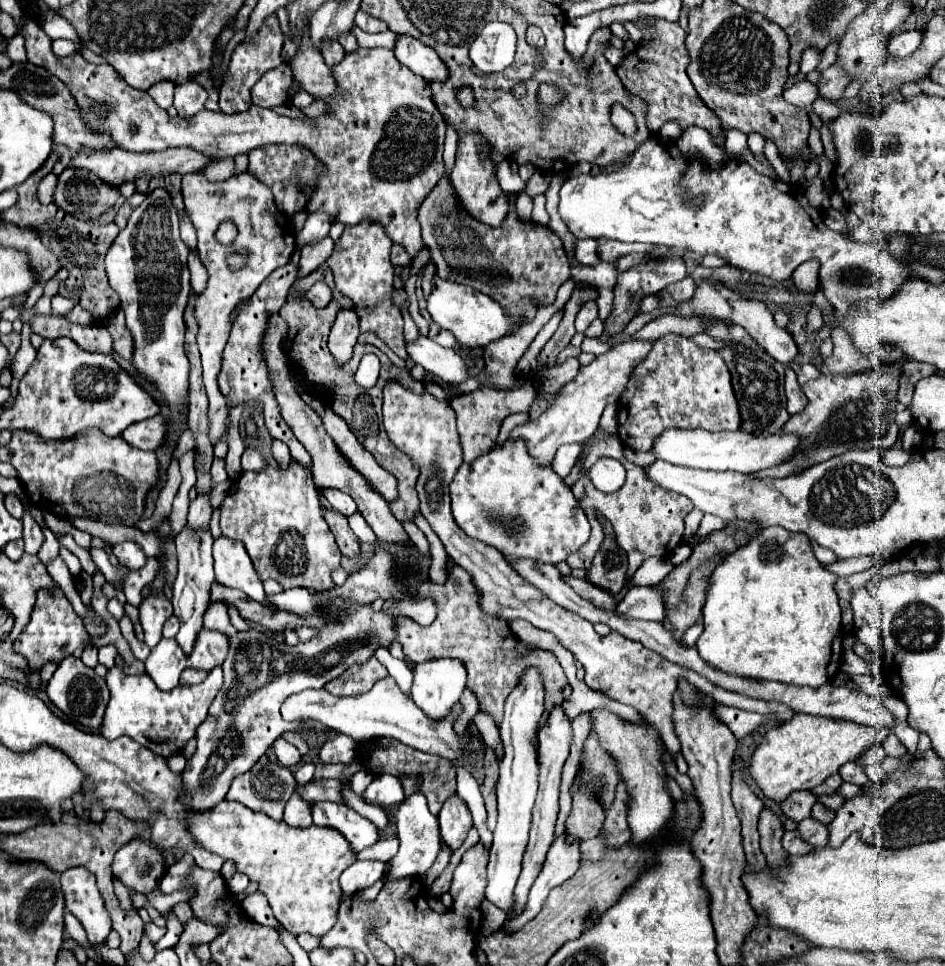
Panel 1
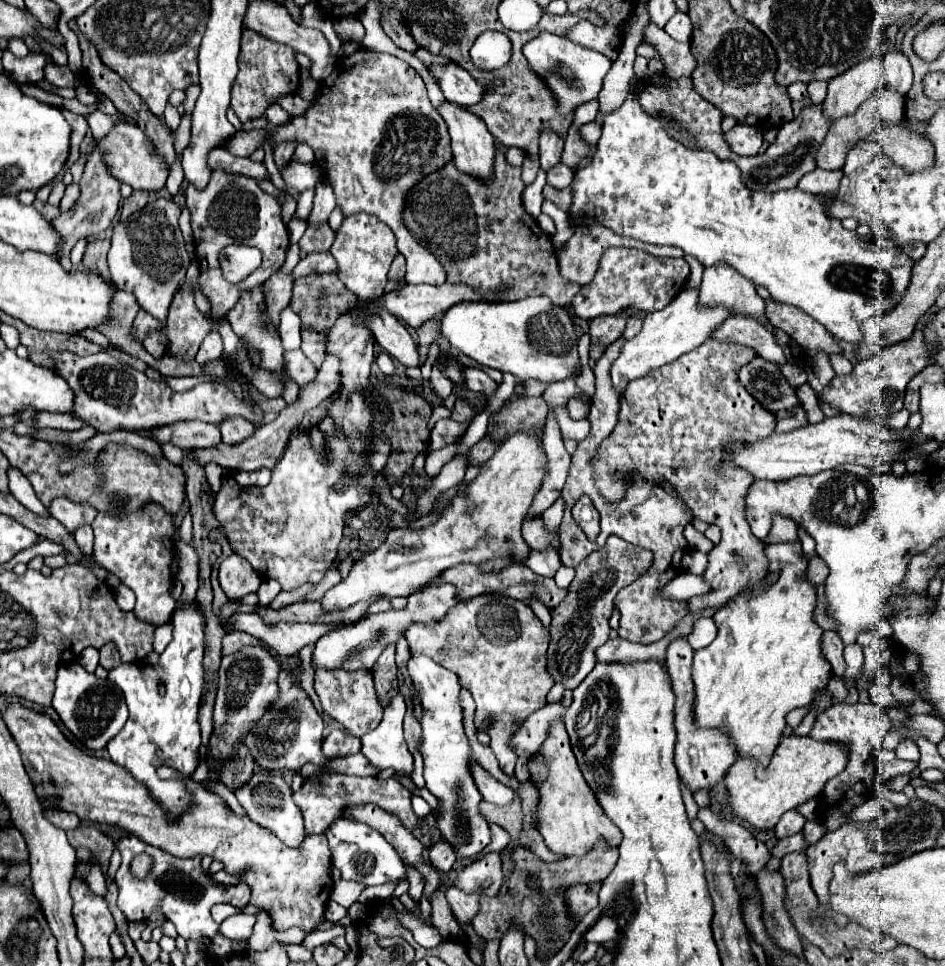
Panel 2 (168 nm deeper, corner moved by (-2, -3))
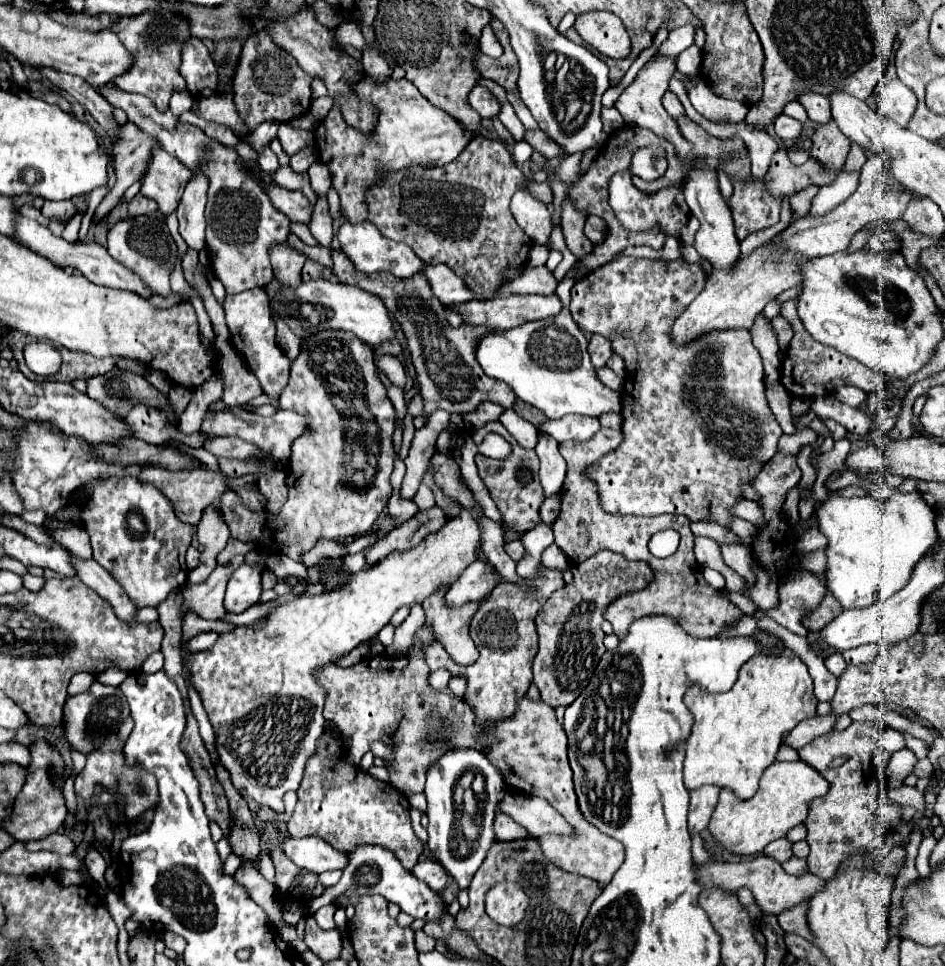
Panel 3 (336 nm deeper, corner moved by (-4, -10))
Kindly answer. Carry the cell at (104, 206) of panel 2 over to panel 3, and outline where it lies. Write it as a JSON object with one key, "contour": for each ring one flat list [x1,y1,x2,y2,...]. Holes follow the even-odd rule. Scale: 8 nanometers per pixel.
{"contour":[[129,121,127,125,121,127,119,145,115,145,117,181,115,181,115,187,109,191,109,195,97,207,93,221,103,219,119,203,125,189,147,173,149,159,157,147,159,147,157,139,151,135,145,135,135,123]]}

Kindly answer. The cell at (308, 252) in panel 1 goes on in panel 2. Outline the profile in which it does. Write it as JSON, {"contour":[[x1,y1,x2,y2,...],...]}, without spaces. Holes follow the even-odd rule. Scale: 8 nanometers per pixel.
{"contour":[[307,226,303,238,299,240,299,248,303,252,327,252,335,242,335,232,329,226]]}

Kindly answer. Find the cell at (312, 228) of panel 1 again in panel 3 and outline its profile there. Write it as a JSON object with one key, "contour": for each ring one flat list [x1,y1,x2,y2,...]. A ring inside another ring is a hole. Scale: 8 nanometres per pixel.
{"contour":[[315,161,309,167,309,177,311,177,311,187,317,195,325,195,327,189,331,187,331,173,321,161]]}

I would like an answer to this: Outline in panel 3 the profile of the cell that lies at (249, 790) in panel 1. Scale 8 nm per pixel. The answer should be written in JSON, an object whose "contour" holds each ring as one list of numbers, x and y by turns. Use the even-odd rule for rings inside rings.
{"contour":[[287,837,283,841,283,851,299,869,307,869,313,873,333,869,343,871,347,867,347,853,331,849,331,845,327,845,321,837,303,837,303,839]]}

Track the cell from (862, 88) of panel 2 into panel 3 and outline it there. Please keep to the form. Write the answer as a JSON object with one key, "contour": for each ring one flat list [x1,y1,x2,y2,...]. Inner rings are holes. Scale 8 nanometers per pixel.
{"contour":[[829,121,827,125,821,125,815,131,811,141,813,141,811,157,819,161,819,165,823,165,825,169,841,173,849,153,851,139,843,137,843,133,839,133,839,127,833,121]]}

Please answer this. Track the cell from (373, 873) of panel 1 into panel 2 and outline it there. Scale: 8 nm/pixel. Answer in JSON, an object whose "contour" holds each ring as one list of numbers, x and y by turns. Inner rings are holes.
{"contour":[[337,880,333,886,333,894,331,900,335,900,337,904,349,908,353,902,357,902,359,894,365,890,363,882,357,880]]}

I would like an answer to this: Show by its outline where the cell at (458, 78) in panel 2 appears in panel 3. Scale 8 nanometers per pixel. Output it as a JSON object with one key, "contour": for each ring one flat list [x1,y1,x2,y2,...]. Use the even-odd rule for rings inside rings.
{"contour":[[477,85,471,93,469,93,469,103,471,107,481,115,481,117,493,117,493,115,499,115,501,111,501,103,499,99,487,89,487,87,481,87]]}

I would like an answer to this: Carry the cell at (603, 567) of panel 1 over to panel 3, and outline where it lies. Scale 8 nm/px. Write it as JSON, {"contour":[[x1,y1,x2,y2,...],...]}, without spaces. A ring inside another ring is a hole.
{"contour":[[599,551,593,557,585,559,581,565,573,567,573,581,569,585,565,585,563,589,555,591,545,605,541,607,541,611,535,617,535,625,537,625,537,633,539,633,539,651,533,659,533,681,539,687,541,699,543,703,555,707,569,707,579,695,581,691,587,687,595,665,599,663,601,655,605,653,605,645,603,645,603,637,605,633,601,631,601,623,605,621,603,617,603,609,607,609,607,605,623,595,623,593,631,593,631,591,639,591,645,585,649,585,653,573,649,569,649,565,643,565,641,561,623,561,617,553,611,551]]}

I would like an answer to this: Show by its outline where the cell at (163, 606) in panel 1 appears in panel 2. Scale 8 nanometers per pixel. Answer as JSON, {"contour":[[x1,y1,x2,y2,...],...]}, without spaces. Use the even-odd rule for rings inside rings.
{"contour":[[155,504,145,506,141,512,129,514,125,518,111,518,105,516,101,520,101,514,95,518,95,546,93,546,93,558,97,560,99,566,105,570,117,574,125,586,129,586,135,596,135,616,141,622,161,626,171,620,171,614,177,606,169,594,171,586,171,574,169,574,169,564,173,560,173,542,171,536,175,532,173,516,161,510],[167,538,167,546,165,546]]}

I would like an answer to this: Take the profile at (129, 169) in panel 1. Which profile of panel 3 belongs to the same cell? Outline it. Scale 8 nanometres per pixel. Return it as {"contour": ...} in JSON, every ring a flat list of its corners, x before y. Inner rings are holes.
{"contour":[[265,183,265,189,273,201,273,205,285,213,293,223,303,223,303,225,309,225,311,221,311,213,313,213,313,205,309,203,309,199,299,193,299,191,289,191,289,189,283,189,279,185,271,185,271,183]]}

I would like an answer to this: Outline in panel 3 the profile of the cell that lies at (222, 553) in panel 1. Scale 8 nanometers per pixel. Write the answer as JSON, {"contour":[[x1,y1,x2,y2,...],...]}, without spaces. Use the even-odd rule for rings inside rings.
{"contour":[[243,563,233,571,227,583,223,607,227,613,243,613,259,601,263,563]]}

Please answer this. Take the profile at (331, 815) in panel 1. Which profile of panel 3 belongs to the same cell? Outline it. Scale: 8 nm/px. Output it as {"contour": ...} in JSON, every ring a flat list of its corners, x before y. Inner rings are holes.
{"contour":[[363,845,363,849,355,849,355,853,349,853,349,865,343,871,341,881,335,887,329,887,321,897,317,897,309,903,311,913,315,913,323,905,333,903,333,899,337,895,341,895,343,891,349,891,349,889,357,891,357,893,379,893,387,901,397,903,401,907,401,911,405,911,407,915,411,915,415,919,423,919,425,923,439,923,445,913,445,903,441,901,441,897,437,893,427,889,427,885,423,885,423,881,411,877,411,871,403,869,403,865,399,865,399,859,391,857,391,853,387,849,379,849,375,845]]}

